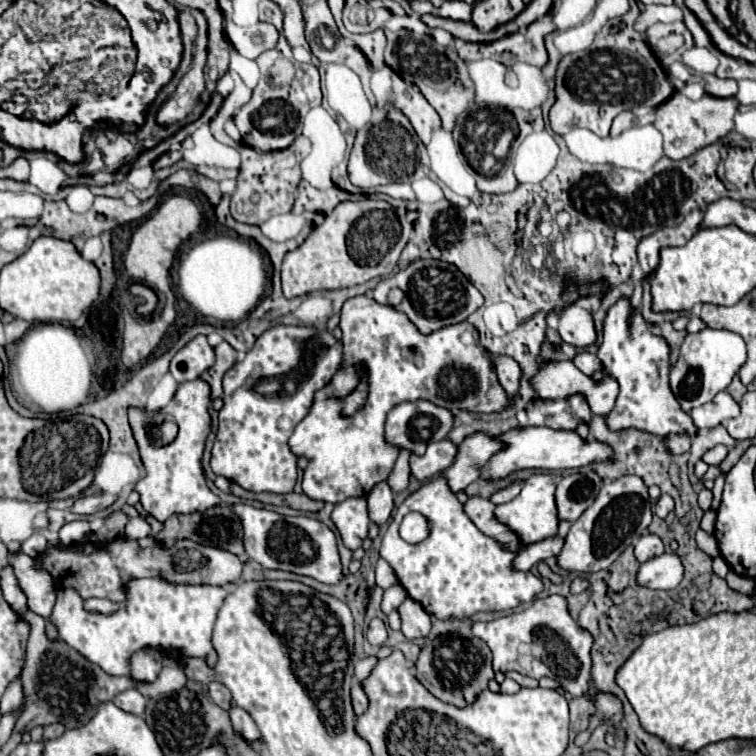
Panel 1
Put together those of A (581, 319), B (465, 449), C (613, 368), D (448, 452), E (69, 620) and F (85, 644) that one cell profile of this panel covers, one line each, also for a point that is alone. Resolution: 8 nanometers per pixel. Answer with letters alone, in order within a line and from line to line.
A
B
C
D
E F

